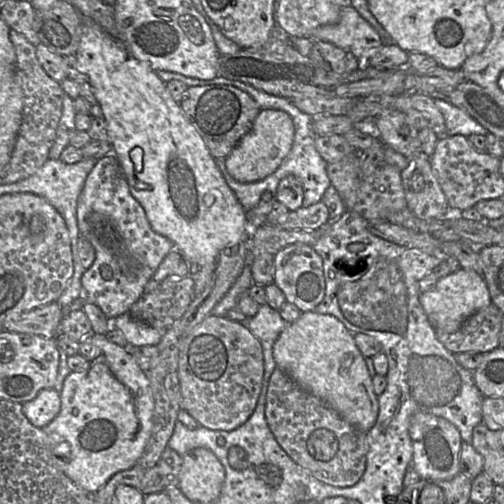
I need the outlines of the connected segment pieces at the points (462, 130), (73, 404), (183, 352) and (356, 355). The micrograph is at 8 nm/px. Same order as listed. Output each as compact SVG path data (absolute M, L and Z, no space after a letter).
M436 98L434 102L444 116L446 124L446 135L438 135L438 139L449 135L482 134L486 136L489 132L478 121L467 112L460 109L449 101Z
M94 334L92 352L87 357L87 362L83 366L83 369L79 371L71 371L64 380L63 387L60 392L60 403L60 411L57 416L42 429L48 437L50 452L55 464L75 484L89 492L96 493L114 474L130 469L137 464L137 461L142 456L152 433L154 397L146 373L140 368L136 360L124 347L110 342L106 338L105 334Z
M208 315L183 340L178 358L181 409L187 411L200 426L211 430L231 431L244 424L253 413L264 374L260 341L241 323L227 316Z
M303 312L280 333L273 345L273 356L279 369L303 390L325 402L347 423L364 433L375 425L379 411L378 396L374 392L365 357L356 346L353 334L335 316Z

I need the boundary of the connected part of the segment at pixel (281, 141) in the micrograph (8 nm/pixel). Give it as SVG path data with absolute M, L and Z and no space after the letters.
M263 109L252 129L225 159L229 174L240 183L260 181L274 173L291 150L295 135L292 117L280 109Z

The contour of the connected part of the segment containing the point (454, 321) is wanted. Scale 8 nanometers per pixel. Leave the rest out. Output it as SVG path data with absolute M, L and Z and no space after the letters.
M464 268L438 279L434 289L420 294L419 301L434 330L447 334L456 332L466 319L492 303L483 276Z

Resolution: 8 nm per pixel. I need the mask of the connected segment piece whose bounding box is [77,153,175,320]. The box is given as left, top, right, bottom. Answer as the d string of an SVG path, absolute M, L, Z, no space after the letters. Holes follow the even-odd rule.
M113 153L97 160L88 174L77 202L77 221L79 232L95 249L95 259L81 278L83 288L81 299L97 305L109 320L113 320L124 313L128 313L131 306L142 296L146 284L163 259L175 249L174 244L152 230L144 209L131 195L128 182ZM105 266L111 269L112 277L110 279L105 279L101 275L101 270Z

